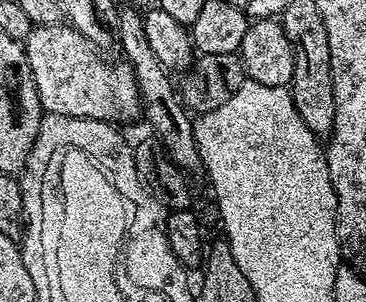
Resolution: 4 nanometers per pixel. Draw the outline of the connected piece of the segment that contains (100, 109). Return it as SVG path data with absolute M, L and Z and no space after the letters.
M70 23L32 27L25 47L44 113L108 122L140 119L139 87L131 65L107 65L99 60L100 53Z

